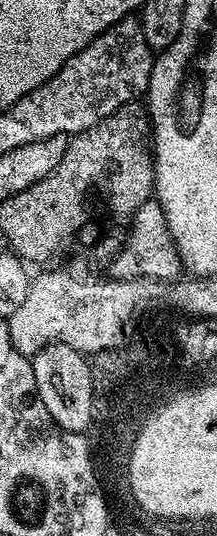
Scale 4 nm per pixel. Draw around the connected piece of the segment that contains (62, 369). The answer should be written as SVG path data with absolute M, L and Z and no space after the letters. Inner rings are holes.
M50 343L32 357L36 389L51 419L67 433L82 433L91 426L89 369L91 364L81 351L62 343Z

